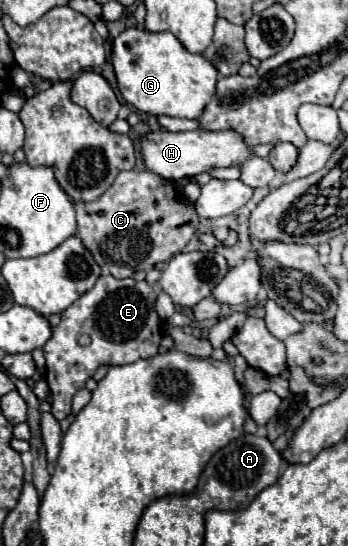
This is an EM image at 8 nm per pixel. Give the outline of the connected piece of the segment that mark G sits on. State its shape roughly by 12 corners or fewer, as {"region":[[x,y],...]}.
{"region":[[168,31],[112,41],[124,101],[198,119],[218,71]]}

